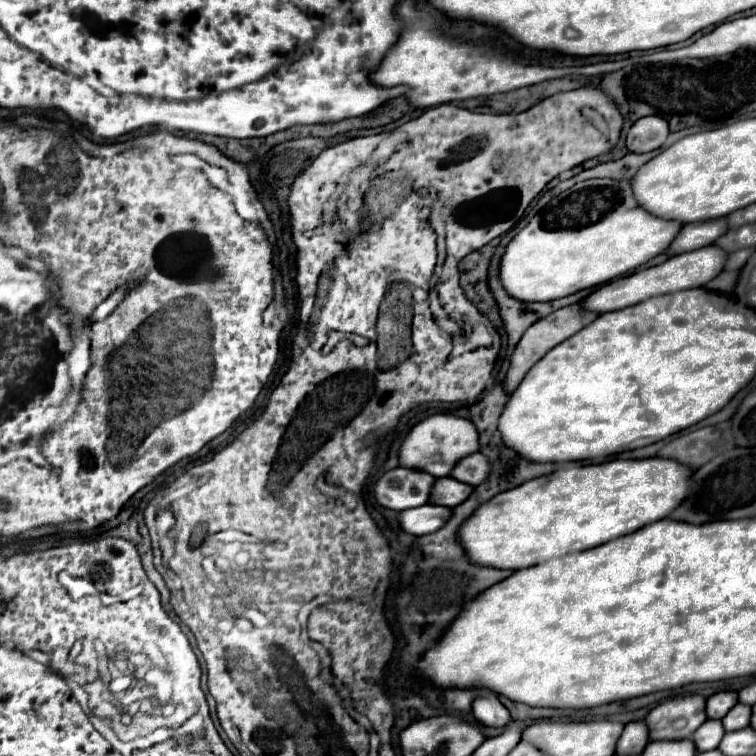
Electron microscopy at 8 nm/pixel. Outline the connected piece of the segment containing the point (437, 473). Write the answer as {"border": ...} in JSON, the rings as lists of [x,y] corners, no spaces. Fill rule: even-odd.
{"border":[[[431,415],[423,421],[419,421],[409,435],[405,437],[401,451],[399,451],[399,461],[403,467],[409,469],[421,469],[427,471],[433,477],[449,477],[453,467],[467,455],[477,453],[479,443],[477,443],[477,429],[469,419],[453,417],[453,415]]]}

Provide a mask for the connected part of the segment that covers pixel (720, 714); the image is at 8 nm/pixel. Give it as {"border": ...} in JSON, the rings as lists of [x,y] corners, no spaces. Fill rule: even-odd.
{"border":[[[719,691],[707,699],[707,717],[709,719],[723,719],[729,709],[737,703],[737,691]]]}

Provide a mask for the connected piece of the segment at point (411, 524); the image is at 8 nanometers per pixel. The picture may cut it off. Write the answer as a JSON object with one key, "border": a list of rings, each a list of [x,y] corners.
{"border":[[[421,505],[415,509],[405,509],[399,513],[399,523],[403,527],[403,531],[411,533],[411,535],[429,535],[433,531],[437,531],[439,527],[445,525],[445,519],[449,519],[451,509],[449,507],[441,507],[441,505]]]}

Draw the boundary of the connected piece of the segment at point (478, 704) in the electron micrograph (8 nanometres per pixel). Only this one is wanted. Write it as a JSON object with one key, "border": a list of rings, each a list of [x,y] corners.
{"border":[[[485,691],[481,697],[477,697],[473,701],[473,713],[475,713],[477,721],[481,721],[483,725],[489,725],[489,727],[503,727],[511,721],[509,711],[501,705],[501,701],[497,699],[497,695],[493,691]]]}

